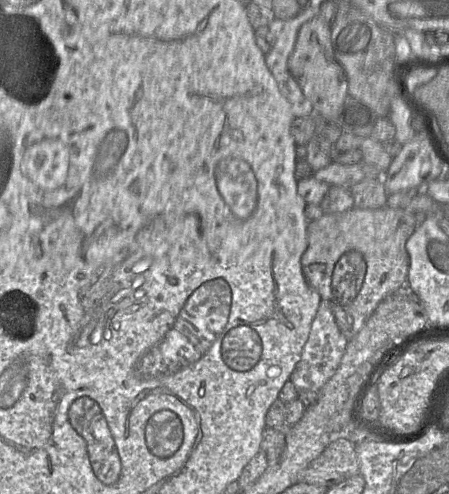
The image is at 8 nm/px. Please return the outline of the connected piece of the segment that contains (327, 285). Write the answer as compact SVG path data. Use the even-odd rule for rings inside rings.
M385 205L377 209L353 207L344 212L323 214L307 226L307 249L301 258L302 271L308 285L327 301L336 323L349 340L364 326L377 305L389 294L402 291L407 285L410 258L406 242L416 229L415 213Z

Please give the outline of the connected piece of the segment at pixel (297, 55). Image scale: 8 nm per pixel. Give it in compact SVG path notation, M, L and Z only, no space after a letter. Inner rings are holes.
M320 15L301 26L288 59L288 67L304 95L312 103L313 115L338 123L343 103L348 95L347 76L333 51L331 26L326 24Z

